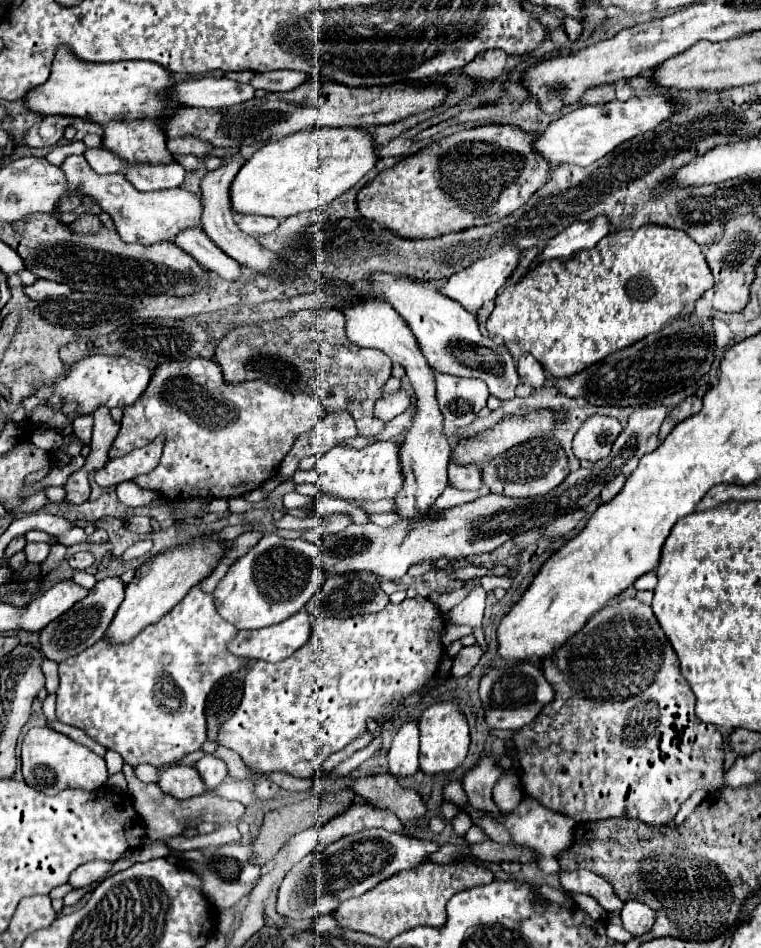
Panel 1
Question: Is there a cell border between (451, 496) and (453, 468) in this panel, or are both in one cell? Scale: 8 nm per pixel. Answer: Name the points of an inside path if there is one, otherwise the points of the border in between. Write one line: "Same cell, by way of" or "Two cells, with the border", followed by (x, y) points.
Two cells, with the border (448, 484), (454, 488), (457, 488), (458, 490), (484, 490)

